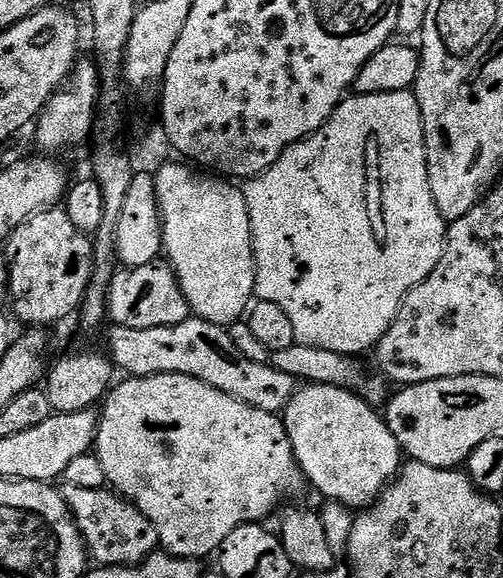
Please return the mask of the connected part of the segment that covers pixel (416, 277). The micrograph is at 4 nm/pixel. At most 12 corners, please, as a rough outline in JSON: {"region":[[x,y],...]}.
{"region":[[348,95],[241,191],[255,296],[370,353],[443,257],[421,106]]}

